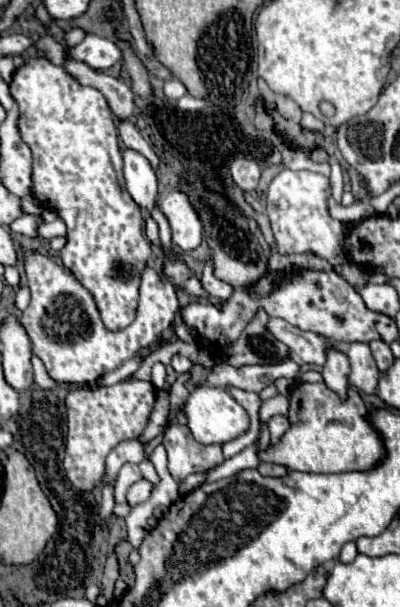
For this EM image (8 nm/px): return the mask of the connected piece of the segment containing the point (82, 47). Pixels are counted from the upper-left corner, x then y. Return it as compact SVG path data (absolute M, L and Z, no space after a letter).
M86 34L86 38L76 48L72 48L72 56L86 62L90 68L104 72L122 58L122 52L116 42L96 34Z

